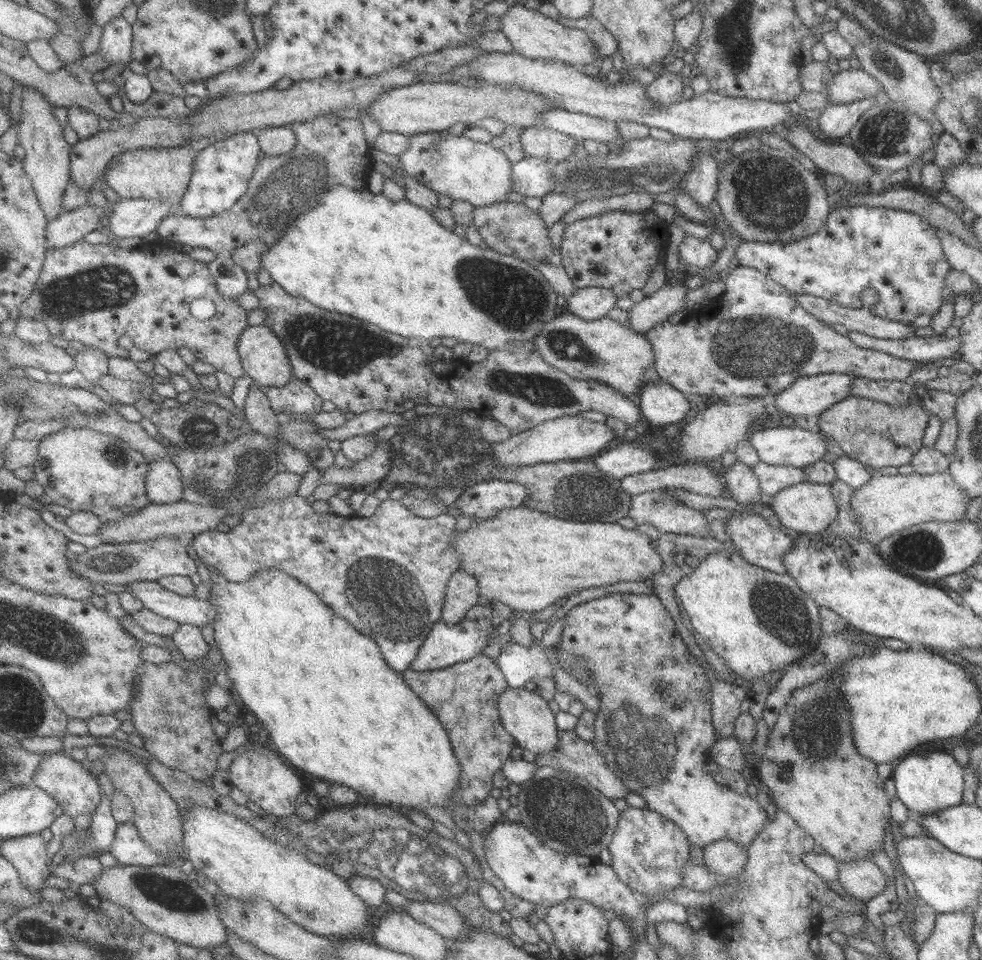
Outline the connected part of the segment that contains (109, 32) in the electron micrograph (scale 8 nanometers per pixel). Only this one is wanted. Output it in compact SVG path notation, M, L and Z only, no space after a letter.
M123 16L115 18L103 29L103 41L99 52L103 54L109 64L128 64L132 58L134 48L134 29Z

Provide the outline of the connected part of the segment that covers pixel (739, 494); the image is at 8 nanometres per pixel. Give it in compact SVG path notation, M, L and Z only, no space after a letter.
M739 461L729 468L724 468L722 473L725 480L725 487L731 494L733 501L739 505L747 505L747 502L759 501L759 490L757 477L749 466L741 464Z

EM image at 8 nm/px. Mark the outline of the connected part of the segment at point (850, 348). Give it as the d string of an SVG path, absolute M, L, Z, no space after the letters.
M737 265L731 273L722 274L721 280L725 285L722 294L691 309L679 323L671 324L666 320L658 322L644 334L653 351L652 366L655 372L685 397L697 394L708 402L714 398L717 401L750 397L769 399L799 377L823 375L827 372L846 372L871 380L905 381L915 367L927 363L903 360L879 350L857 346L846 336L833 331L827 324L803 310L797 295L783 289L755 268Z

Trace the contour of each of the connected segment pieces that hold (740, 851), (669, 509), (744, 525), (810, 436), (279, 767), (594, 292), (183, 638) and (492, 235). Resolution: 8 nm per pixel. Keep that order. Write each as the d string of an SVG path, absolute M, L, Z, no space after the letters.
M719 840L702 847L704 866L722 878L732 878L740 874L748 859L750 846L742 846L732 840Z
M660 490L631 496L627 517L637 526L651 524L659 533L705 538L707 532L701 511L675 504L673 498L665 498Z
M739 514L725 520L725 534L731 545L739 551L738 556L743 561L777 574L786 573L783 566L783 554L793 550L795 539L787 537L783 529L767 525L767 522L757 514Z
M764 426L747 437L765 464L802 468L813 464L825 453L826 443L819 433L800 427Z
M255 742L253 751L246 751L237 756L229 766L232 785L245 794L253 804L260 806L265 812L275 816L293 814L296 806L295 798L301 792L301 778L295 774L277 752L268 750L264 745Z
M599 287L576 288L566 298L564 311L574 314L581 320L605 317L615 306L615 295L608 289Z
M181 624L177 633L172 636L173 643L187 661L208 661L206 656L211 645L205 642L201 628L193 624Z
M508 201L494 202L485 206L474 207L472 212L472 225L477 228L480 237L489 248L504 255L514 256L524 261L548 261L555 250L546 235L547 226L543 224L540 216L523 203Z

